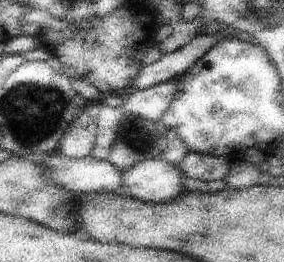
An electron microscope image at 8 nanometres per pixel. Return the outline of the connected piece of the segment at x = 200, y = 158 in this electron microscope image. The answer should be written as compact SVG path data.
M190 151L177 166L186 176L204 182L214 182L214 180L224 180L228 176L231 161L227 156L215 157L212 154Z

